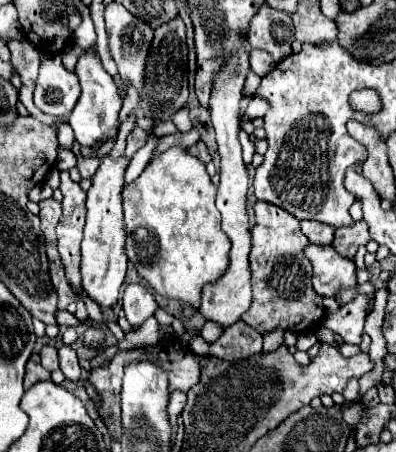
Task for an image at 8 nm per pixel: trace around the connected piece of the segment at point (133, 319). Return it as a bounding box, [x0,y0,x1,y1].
[122,284,158,326]

